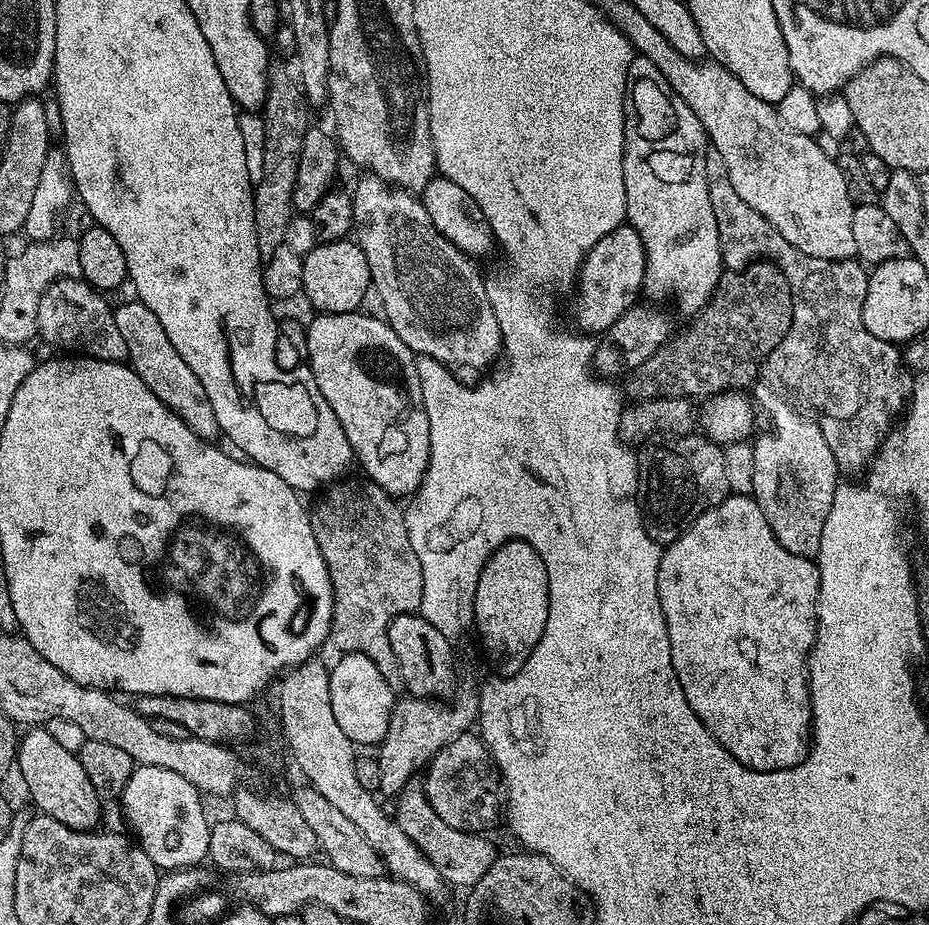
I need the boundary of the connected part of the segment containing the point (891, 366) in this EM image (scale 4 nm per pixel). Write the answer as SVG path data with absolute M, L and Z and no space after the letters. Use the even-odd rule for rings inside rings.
M709 147L706 154L706 182L710 190L710 206L714 206L714 222L718 222L718 242L722 250L724 268L744 268L754 260L770 260L779 266L782 274L786 274L786 282L790 282L792 295L792 321L790 330L774 346L774 350L764 359L762 369L763 383L778 394L778 398L786 401L795 412L801 412L810 418L822 430L822 438L826 438L826 446L830 446L830 454L834 454L834 462L841 473L863 473L872 462L880 443L892 431L901 419L906 405L912 395L913 377L904 366L902 352L889 340L879 340L866 330L862 318L862 306L866 302L866 286L870 275L869 269L859 259L827 260L814 258L810 254L802 254L762 214L750 210L742 198L738 198L738 190L730 186L730 174L726 170L726 162L722 162L722 154Z

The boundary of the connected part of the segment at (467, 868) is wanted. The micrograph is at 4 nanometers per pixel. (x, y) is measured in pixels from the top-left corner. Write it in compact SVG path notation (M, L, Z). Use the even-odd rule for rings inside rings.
M408 786L395 797L396 812L394 819L398 826L406 832L406 838L426 856L430 863L438 869L441 877L463 890L470 890L490 870L496 860L498 849L487 840L487 835L479 832L463 832L454 830L454 826L446 826L438 814L434 814L434 806L426 798L423 787Z

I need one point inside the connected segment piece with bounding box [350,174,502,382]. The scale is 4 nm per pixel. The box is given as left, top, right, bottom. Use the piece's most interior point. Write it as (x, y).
(433, 297)

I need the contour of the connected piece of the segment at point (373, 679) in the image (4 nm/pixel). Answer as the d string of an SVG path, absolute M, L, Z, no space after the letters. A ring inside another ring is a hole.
M349 652L336 659L336 665L333 663L328 673L330 710L334 710L334 719L353 745L379 745L389 728L389 716L396 701L395 693L390 690L374 662L365 655Z

